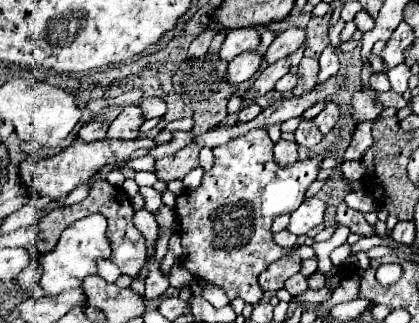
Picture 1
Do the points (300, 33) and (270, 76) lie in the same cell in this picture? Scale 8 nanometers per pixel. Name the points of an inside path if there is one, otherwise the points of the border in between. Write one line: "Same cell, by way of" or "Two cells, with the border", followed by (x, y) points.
Two cells, with the border (269, 65), (288, 58), (296, 50), (299, 50), (301, 45), (304, 45)

